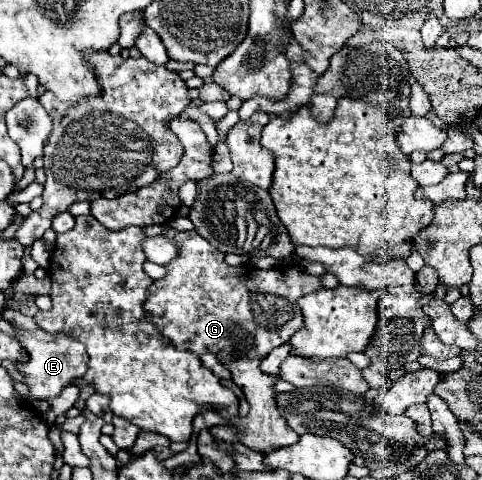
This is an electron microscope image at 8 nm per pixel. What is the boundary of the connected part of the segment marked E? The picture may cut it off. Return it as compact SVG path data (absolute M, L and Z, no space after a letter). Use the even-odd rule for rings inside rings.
M16 329L16 335L20 337L20 343L24 345L24 349L30 353L30 361L18 363L16 369L24 375L24 383L28 385L30 397L34 401L50 401L52 397L58 397L66 385L72 385L74 379L86 373L86 361L88 361L86 347L80 345L70 335L66 337L56 335L54 343L42 343L36 337L32 337L28 331L22 331L22 329Z

